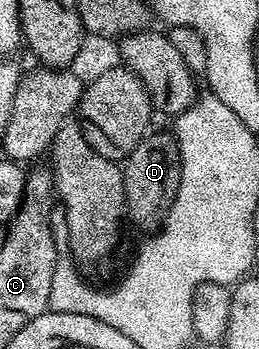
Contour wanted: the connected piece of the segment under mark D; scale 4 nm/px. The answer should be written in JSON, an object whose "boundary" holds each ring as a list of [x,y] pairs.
{"boundary":[[[172,132],[146,133],[143,140],[131,151],[131,155],[123,162],[125,177],[125,208],[127,217],[133,220],[145,235],[153,235],[165,224],[171,211],[171,203],[175,203],[175,195],[181,178],[181,156],[176,136]]]}

